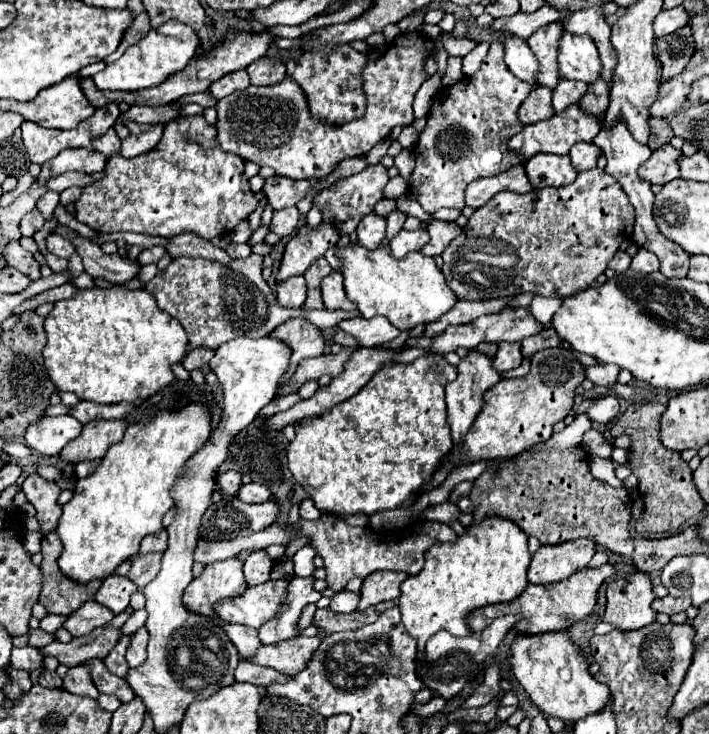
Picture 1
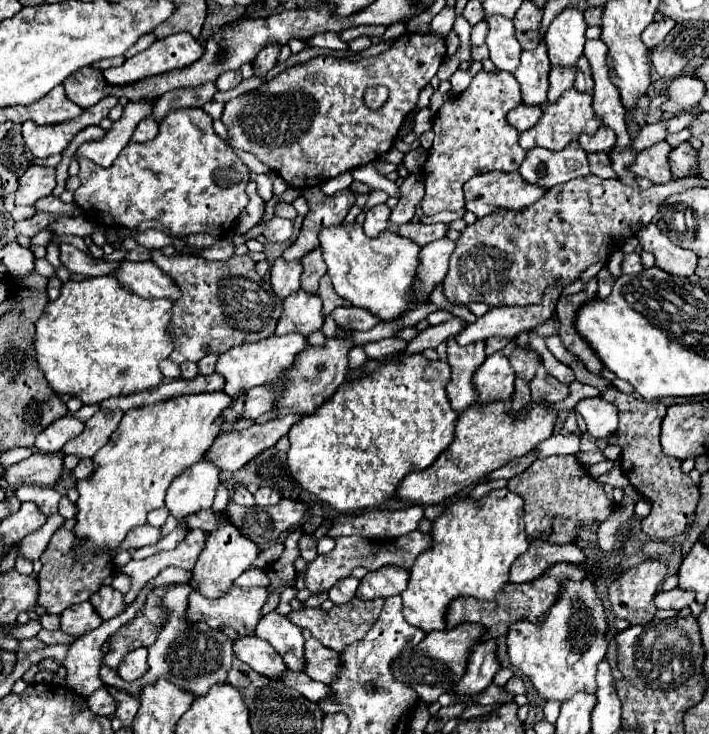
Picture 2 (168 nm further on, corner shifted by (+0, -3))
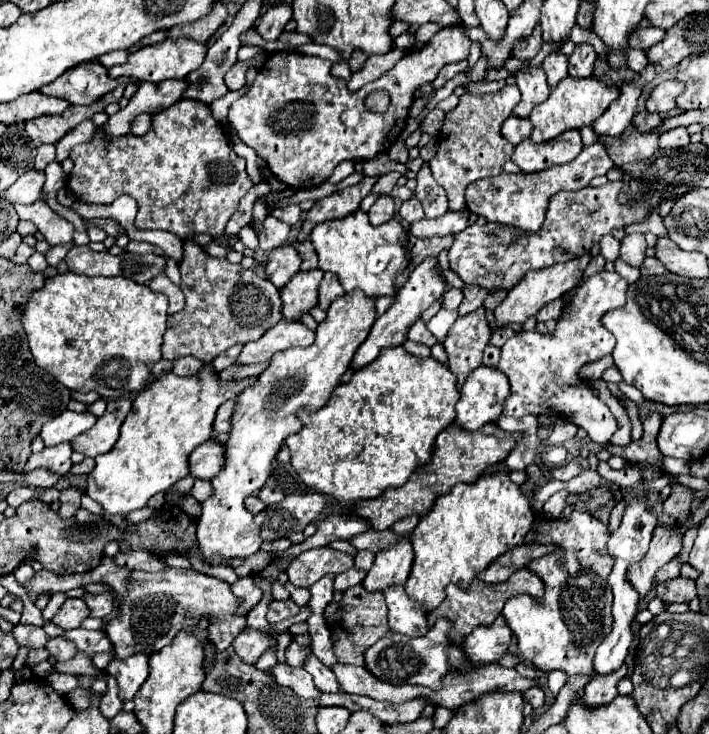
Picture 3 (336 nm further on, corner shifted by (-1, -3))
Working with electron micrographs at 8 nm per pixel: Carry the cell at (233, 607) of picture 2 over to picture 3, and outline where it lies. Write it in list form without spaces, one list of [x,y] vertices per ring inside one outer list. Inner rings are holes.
[[[171,566],[155,574],[143,570],[133,570],[131,574],[133,576],[127,580],[127,594],[123,596],[119,616],[105,628],[107,636],[111,630],[111,642],[117,658],[129,658],[137,652],[151,656],[171,644],[179,630],[193,628],[203,616],[211,618],[209,638],[217,650],[231,646],[235,636],[245,628],[245,616],[235,614],[239,600],[233,596],[231,586],[219,578]]]

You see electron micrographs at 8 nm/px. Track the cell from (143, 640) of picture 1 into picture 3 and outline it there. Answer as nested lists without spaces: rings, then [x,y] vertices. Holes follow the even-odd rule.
[[[137,654],[137,656],[129,656],[125,660],[113,658],[111,664],[107,666],[107,674],[115,676],[117,686],[119,686],[119,698],[123,702],[133,700],[133,696],[137,694],[137,690],[141,688],[141,684],[149,676],[147,656]]]

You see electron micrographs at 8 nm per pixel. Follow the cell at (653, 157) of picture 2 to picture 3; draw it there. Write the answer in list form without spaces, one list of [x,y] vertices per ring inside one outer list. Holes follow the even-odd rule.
[[[631,132],[627,138],[623,138],[623,136],[599,136],[599,142],[605,144],[609,158],[617,166],[651,158],[655,154],[655,150],[659,150],[657,140],[659,140],[657,134],[647,136],[647,134],[639,134],[639,132]]]

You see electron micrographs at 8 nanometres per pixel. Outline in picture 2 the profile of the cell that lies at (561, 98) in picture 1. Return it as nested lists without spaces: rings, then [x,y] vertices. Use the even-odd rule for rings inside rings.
[[[552,68],[550,70],[550,90],[548,90],[548,102],[556,102],[568,88],[572,88],[576,82],[576,70],[574,68]]]

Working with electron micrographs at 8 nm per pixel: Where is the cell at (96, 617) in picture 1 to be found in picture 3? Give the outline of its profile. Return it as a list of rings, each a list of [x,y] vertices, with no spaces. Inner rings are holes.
[[[67,598],[59,608],[59,612],[51,618],[51,622],[65,630],[71,630],[71,628],[79,628],[87,616],[89,616],[89,608],[83,602],[83,598]]]

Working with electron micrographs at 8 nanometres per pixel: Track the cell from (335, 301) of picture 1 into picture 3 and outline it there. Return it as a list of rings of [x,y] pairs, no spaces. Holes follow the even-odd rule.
[[[325,272],[323,280],[321,280],[321,284],[319,284],[319,302],[317,302],[317,306],[319,306],[321,310],[327,310],[329,304],[331,304],[337,296],[343,296],[343,294],[345,294],[345,290],[341,288],[339,278],[337,278],[333,272]]]

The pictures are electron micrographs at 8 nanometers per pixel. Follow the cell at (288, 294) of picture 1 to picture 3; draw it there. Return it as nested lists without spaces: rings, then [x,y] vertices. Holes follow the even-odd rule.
[[[287,244],[275,248],[269,254],[265,274],[277,288],[283,288],[293,278],[293,274],[299,272],[299,266],[301,266],[301,258],[297,256],[297,250],[291,244]]]

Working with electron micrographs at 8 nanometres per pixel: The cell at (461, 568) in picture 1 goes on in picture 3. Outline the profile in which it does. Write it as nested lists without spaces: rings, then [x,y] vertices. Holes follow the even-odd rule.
[[[507,470],[483,474],[473,484],[455,484],[455,488],[437,496],[433,508],[425,516],[421,516],[415,532],[411,534],[415,560],[411,574],[405,582],[407,594],[413,600],[425,604],[427,610],[437,608],[445,600],[445,586],[449,582],[463,584],[463,588],[467,588],[479,570],[485,570],[485,566],[489,566],[497,556],[505,554],[509,548],[523,542],[533,520],[535,516],[531,512],[527,496],[523,496],[521,488],[509,480]]]

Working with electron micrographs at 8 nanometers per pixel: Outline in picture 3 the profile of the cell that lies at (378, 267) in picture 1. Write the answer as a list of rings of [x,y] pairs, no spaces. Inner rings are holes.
[[[357,210],[345,218],[317,224],[309,240],[315,246],[319,268],[323,272],[335,272],[345,292],[361,288],[367,296],[375,298],[395,294],[393,278],[397,272],[403,272],[409,264],[409,256],[405,252],[407,232],[401,226],[401,222],[393,218],[381,226],[373,226],[363,210]]]

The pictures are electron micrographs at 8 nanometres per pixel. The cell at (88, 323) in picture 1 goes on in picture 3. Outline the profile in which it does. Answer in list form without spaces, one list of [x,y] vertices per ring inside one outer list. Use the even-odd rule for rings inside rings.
[[[65,272],[45,280],[45,288],[33,290],[21,316],[29,350],[39,368],[55,376],[63,386],[77,392],[97,390],[101,398],[123,398],[129,392],[143,390],[149,382],[147,362],[161,360],[161,340],[167,322],[167,296],[149,290],[129,278],[87,278]]]

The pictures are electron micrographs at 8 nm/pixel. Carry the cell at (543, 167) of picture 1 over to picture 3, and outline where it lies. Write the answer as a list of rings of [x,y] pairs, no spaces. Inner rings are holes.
[[[565,130],[561,136],[545,142],[545,144],[535,144],[533,140],[523,140],[521,144],[515,146],[515,150],[513,150],[513,160],[515,160],[515,164],[517,164],[523,172],[539,172],[539,170],[543,170],[543,168],[547,168],[547,166],[565,164],[565,162],[573,160],[581,150],[583,150],[583,142],[581,142],[579,130]]]

